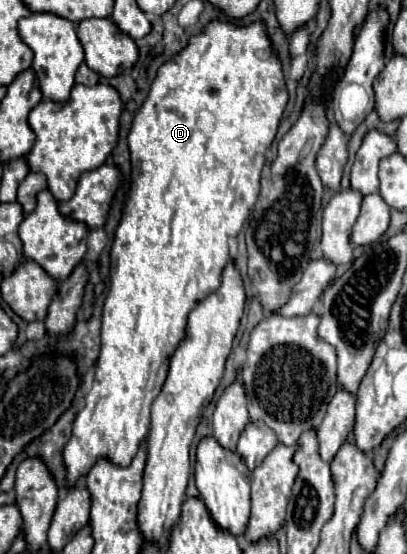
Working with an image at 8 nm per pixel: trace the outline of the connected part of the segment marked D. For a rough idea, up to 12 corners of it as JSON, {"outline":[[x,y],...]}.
{"outline":[[211,20],[129,132],[69,484],[129,466],[289,102]]}

